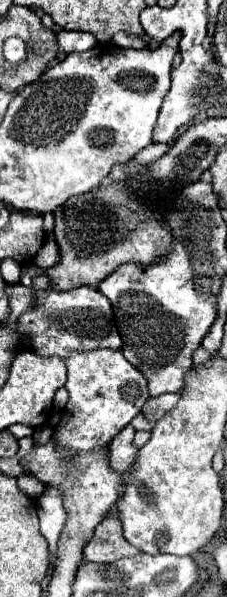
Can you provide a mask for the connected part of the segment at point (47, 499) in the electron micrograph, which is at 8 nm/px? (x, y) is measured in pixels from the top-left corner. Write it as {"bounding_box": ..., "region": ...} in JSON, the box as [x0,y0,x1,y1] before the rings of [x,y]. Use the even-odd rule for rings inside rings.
{"bounding_box":[37,488,67,554],"region":[[[47,488],[43,496],[37,498],[37,508],[39,508],[37,516],[41,522],[41,534],[45,536],[51,552],[55,554],[57,538],[67,518],[63,502],[61,502],[61,488]]]}

